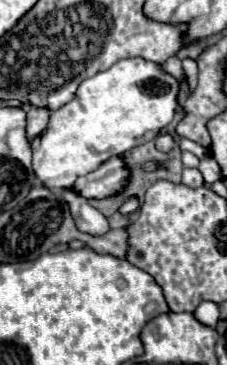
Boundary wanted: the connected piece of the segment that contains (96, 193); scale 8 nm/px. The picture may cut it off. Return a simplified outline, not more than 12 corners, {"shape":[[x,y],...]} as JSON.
{"shape":[[119,155],[75,181],[85,199],[107,199],[129,185],[129,167]]}

